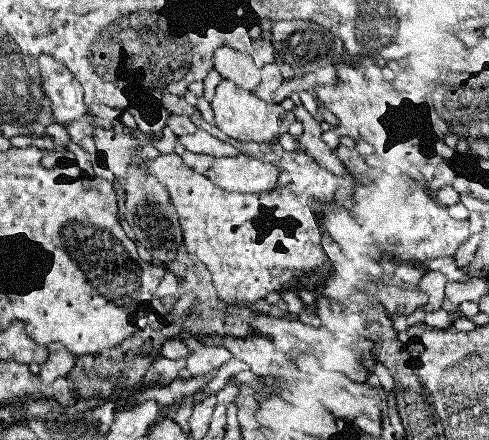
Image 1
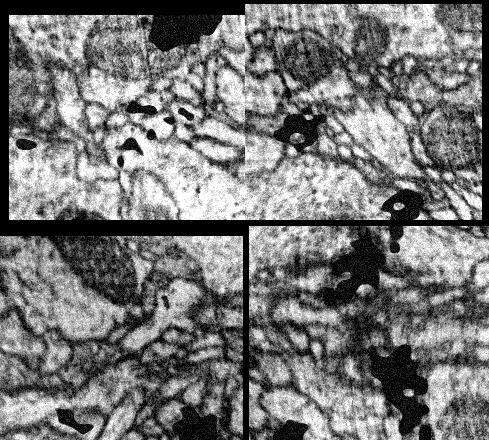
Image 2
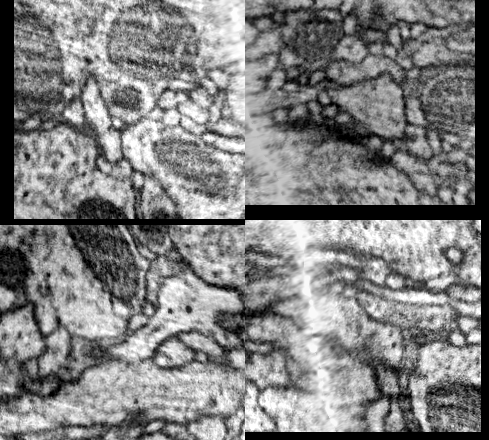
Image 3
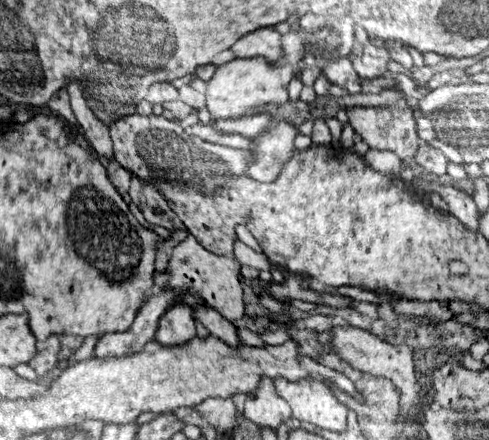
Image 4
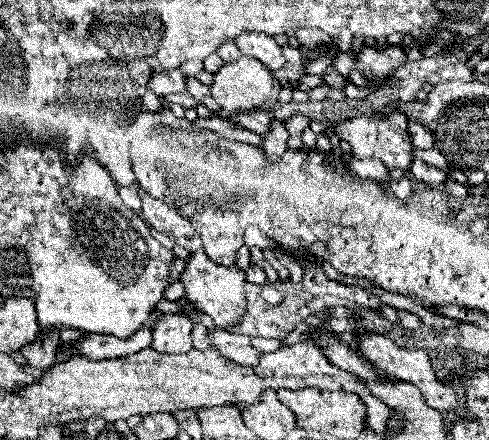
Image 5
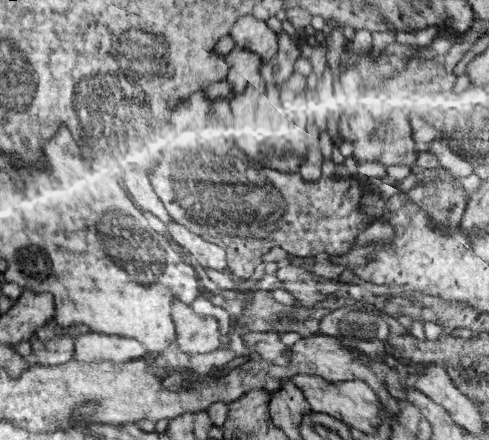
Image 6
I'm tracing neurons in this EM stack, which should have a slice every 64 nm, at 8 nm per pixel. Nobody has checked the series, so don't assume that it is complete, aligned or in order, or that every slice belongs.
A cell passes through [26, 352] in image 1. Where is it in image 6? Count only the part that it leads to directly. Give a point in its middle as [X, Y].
[32, 311]

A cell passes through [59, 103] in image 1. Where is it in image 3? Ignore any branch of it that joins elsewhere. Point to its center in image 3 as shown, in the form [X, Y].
[96, 113]

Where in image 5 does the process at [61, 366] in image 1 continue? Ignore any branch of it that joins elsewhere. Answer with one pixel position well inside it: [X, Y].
[40, 355]

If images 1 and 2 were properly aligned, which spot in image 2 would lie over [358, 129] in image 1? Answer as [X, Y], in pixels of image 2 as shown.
[365, 142]

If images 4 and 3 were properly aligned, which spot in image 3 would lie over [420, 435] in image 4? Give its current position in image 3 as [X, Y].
[408, 417]

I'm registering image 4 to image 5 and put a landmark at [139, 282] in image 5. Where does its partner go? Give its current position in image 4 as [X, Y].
[134, 271]

